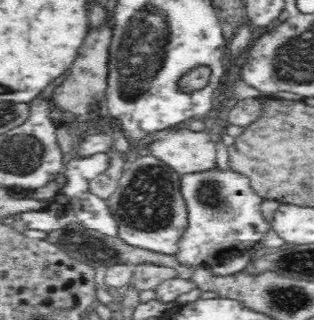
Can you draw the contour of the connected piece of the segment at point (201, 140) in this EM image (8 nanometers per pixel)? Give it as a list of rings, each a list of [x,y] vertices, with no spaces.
[[[190,129],[152,133],[149,154],[171,166],[178,174],[212,172],[217,166],[216,145],[204,132]]]

